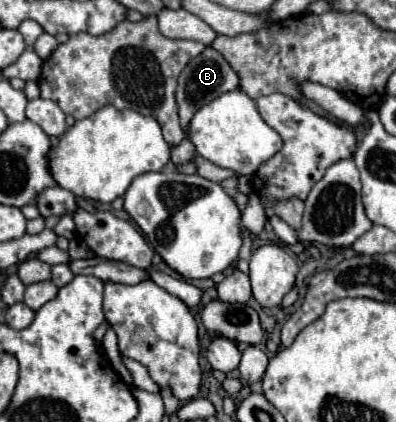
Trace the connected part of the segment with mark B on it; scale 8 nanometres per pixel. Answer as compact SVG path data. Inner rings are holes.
M208 46L200 56L190 60L190 64L186 64L182 74L178 76L178 88L176 88L180 126L182 126L184 134L188 134L188 126L190 126L190 120L192 120L196 110L200 110L204 104L212 102L220 94L236 90L238 86L240 86L238 74L232 70L232 66L226 62L226 58L218 50L214 50L212 46Z

